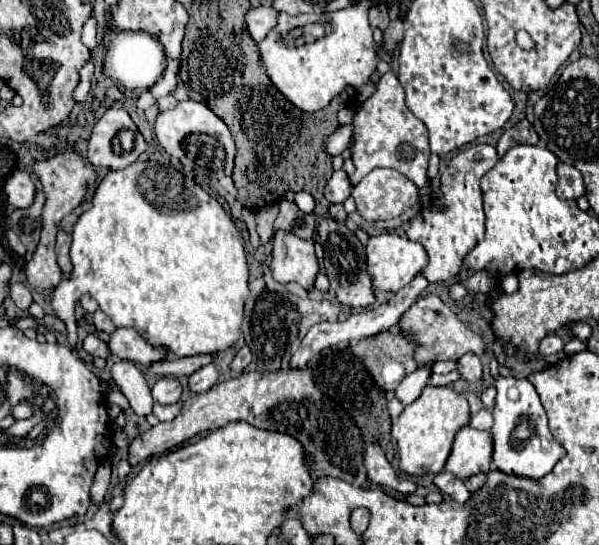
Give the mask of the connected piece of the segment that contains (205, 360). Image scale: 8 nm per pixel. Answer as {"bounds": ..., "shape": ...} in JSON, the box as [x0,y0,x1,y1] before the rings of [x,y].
{"bounds":[149,355,215,377],"shape":[[[193,355],[193,357],[181,357],[181,359],[165,359],[159,363],[153,363],[149,367],[151,375],[159,377],[189,377],[199,367],[209,365],[215,361],[215,355]]]}

